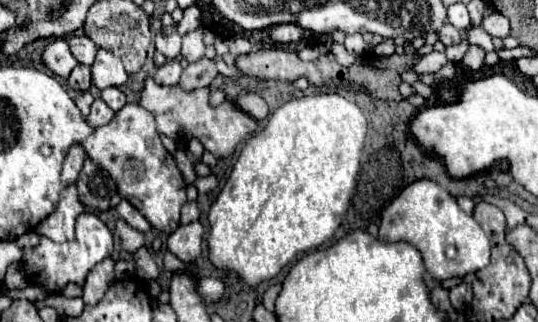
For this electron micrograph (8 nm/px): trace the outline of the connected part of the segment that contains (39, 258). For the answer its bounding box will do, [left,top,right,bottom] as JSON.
[21,212,113,294]

